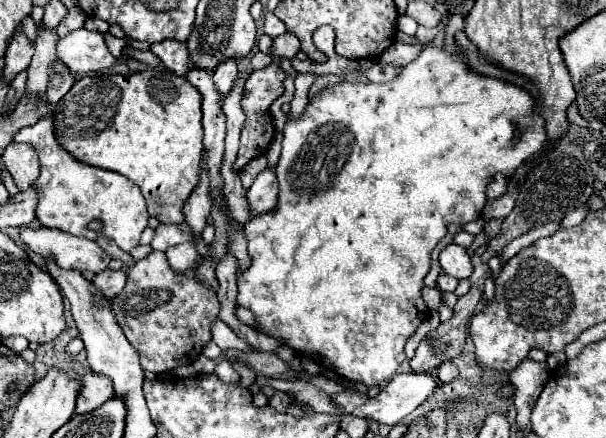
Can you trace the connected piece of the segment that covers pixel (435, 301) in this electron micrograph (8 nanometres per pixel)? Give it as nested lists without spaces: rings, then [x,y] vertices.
[[[425,286],[422,289],[422,297],[427,307],[431,311],[436,311],[444,304],[441,293],[435,287]]]

